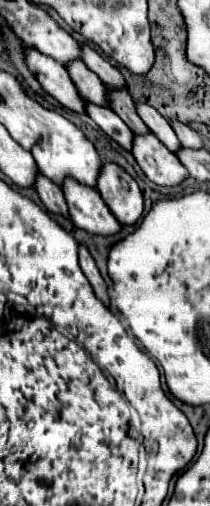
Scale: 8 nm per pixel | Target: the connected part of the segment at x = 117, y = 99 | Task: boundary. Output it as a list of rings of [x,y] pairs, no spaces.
[[[123,87],[123,89],[107,89],[107,97],[111,97],[111,109],[115,113],[119,113],[119,117],[129,125],[129,129],[133,133],[149,133],[147,125],[139,119],[137,111],[135,111],[135,103],[129,95],[129,91]]]

